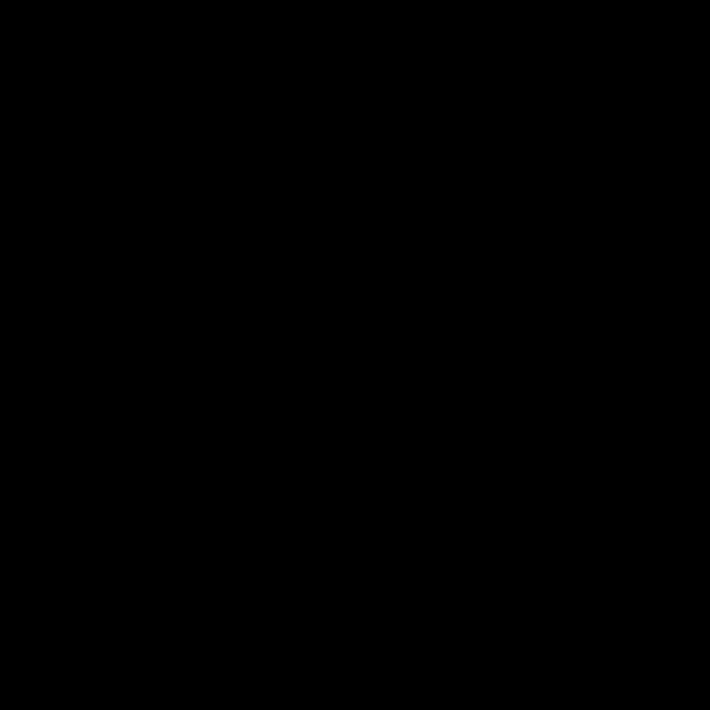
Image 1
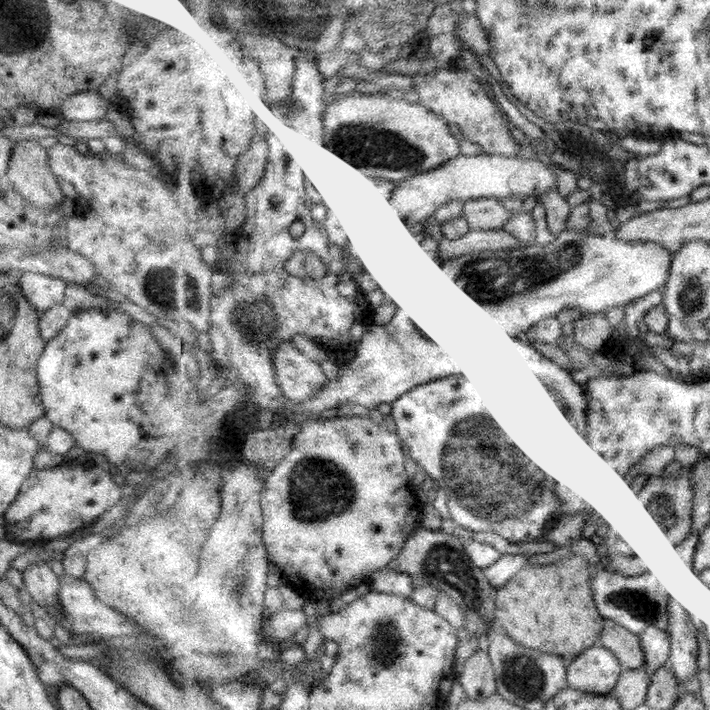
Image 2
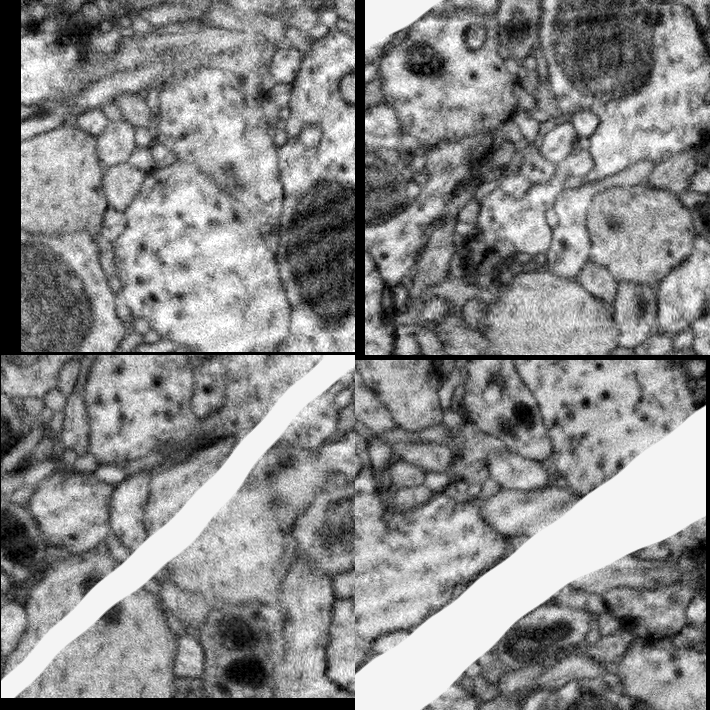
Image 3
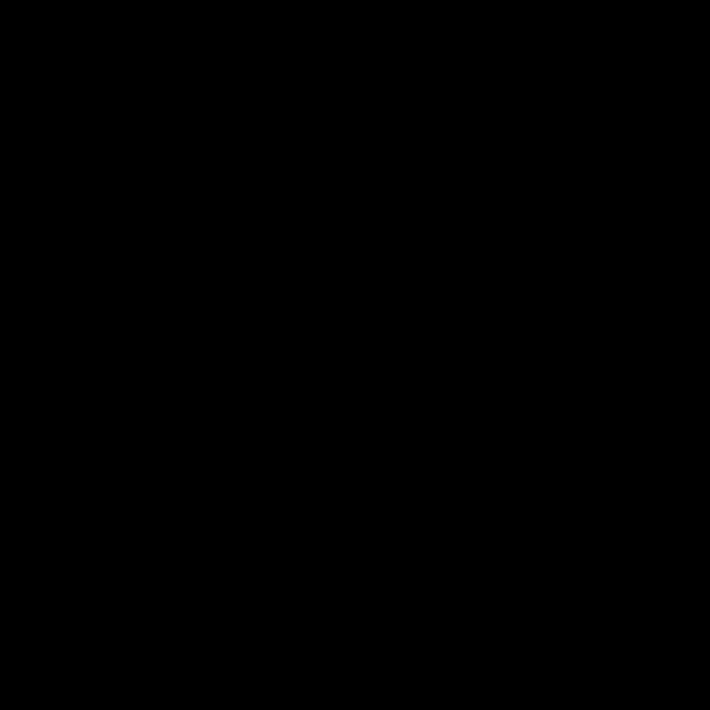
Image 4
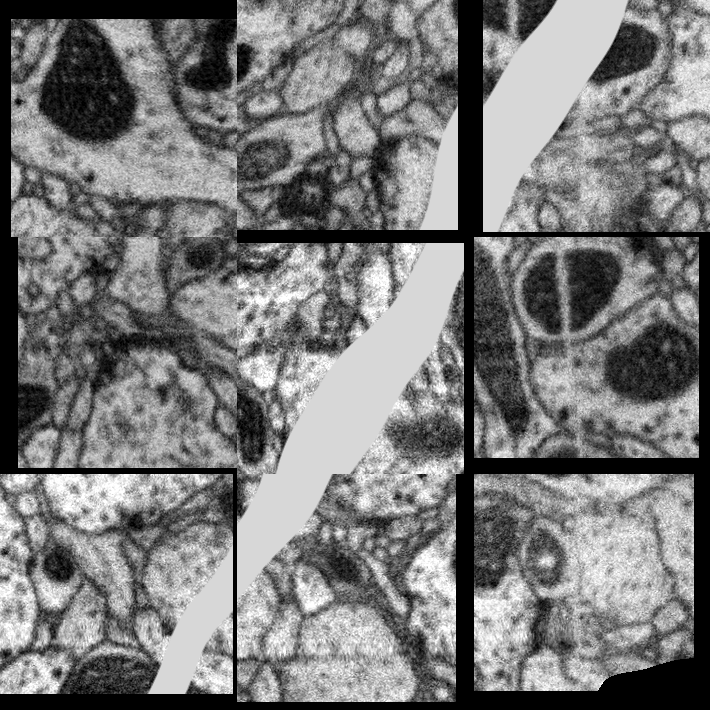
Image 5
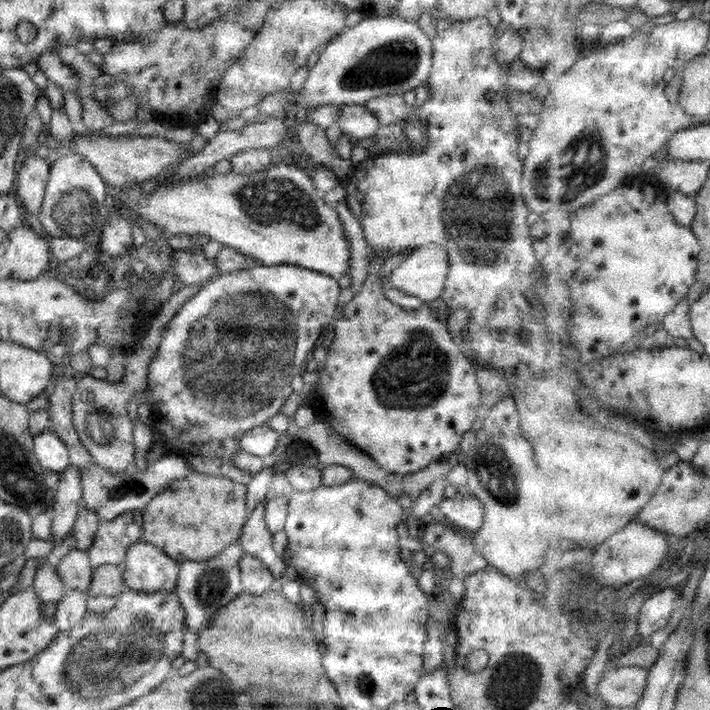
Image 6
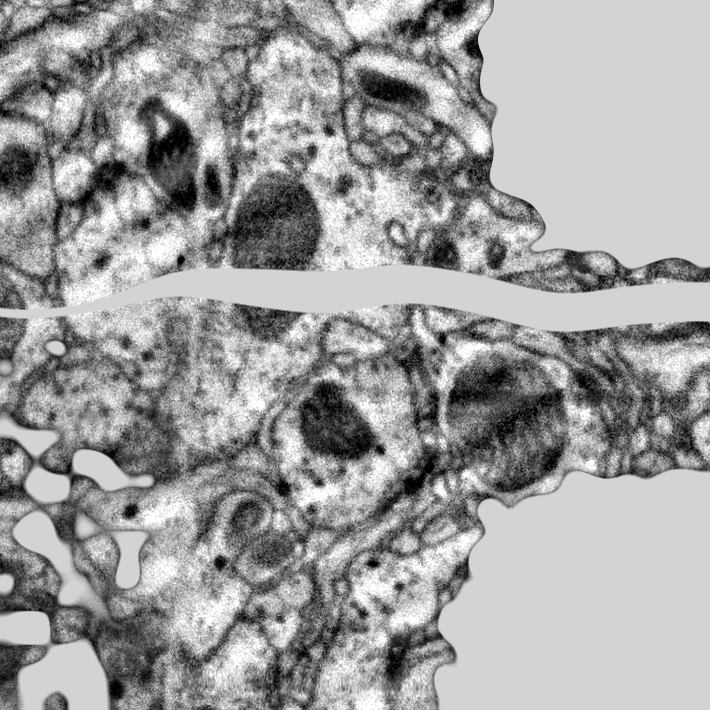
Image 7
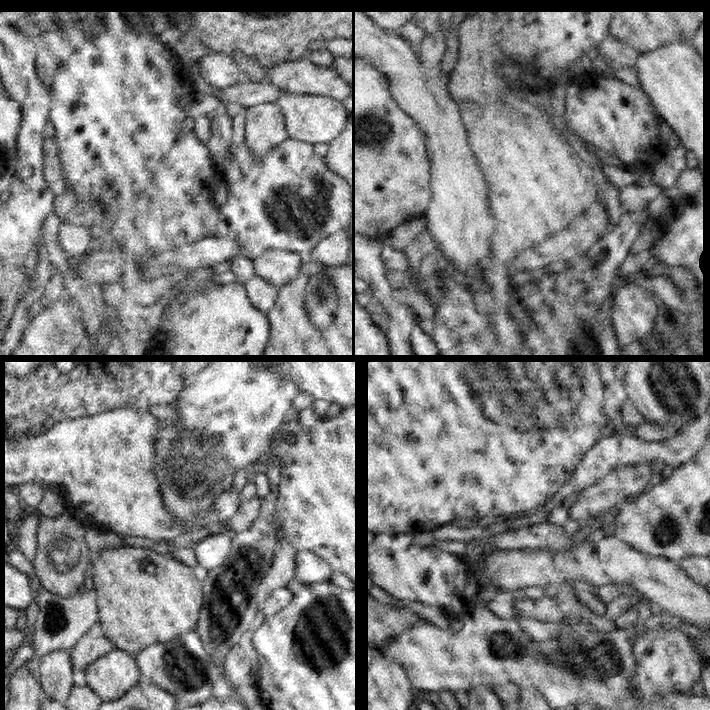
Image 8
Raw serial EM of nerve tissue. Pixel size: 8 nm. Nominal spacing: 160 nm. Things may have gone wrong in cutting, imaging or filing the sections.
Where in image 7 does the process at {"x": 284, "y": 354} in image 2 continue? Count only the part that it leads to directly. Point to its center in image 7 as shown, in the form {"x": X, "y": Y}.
{"x": 342, "y": 337}

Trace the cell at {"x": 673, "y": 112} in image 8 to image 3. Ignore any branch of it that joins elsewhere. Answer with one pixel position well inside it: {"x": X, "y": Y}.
{"x": 50, "y": 305}

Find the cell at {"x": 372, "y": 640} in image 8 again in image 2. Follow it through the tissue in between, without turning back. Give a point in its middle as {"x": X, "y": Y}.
{"x": 673, "y": 228}

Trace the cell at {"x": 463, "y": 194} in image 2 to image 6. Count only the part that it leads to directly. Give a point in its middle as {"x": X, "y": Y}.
{"x": 356, "y": 123}

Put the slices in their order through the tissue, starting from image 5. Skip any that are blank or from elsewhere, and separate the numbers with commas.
5, 3, 7, 6, 2, 8

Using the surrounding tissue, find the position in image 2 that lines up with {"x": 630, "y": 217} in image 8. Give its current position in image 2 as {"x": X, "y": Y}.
{"x": 57, "y": 594}

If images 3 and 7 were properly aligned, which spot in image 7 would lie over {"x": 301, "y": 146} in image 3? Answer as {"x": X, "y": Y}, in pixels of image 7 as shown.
{"x": 255, "y": 147}

